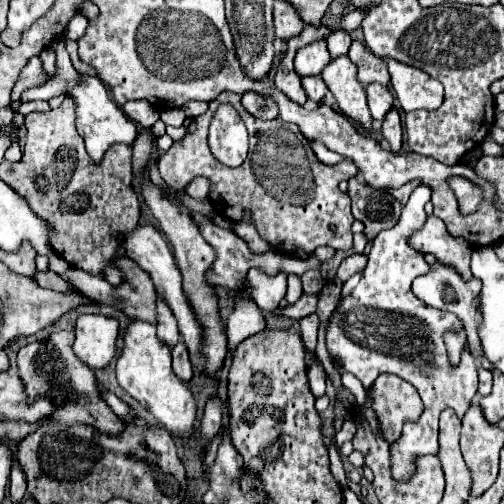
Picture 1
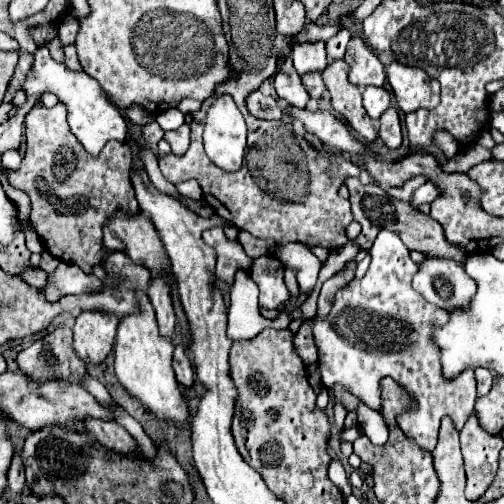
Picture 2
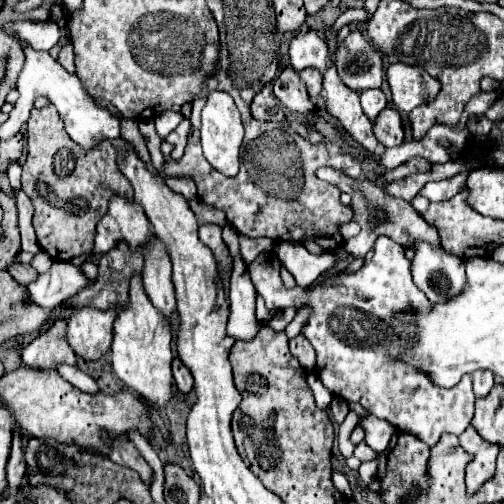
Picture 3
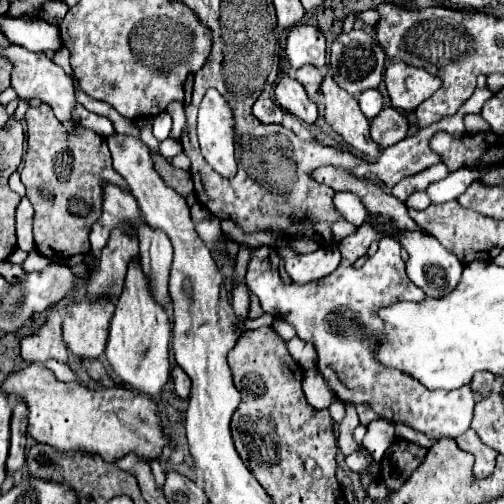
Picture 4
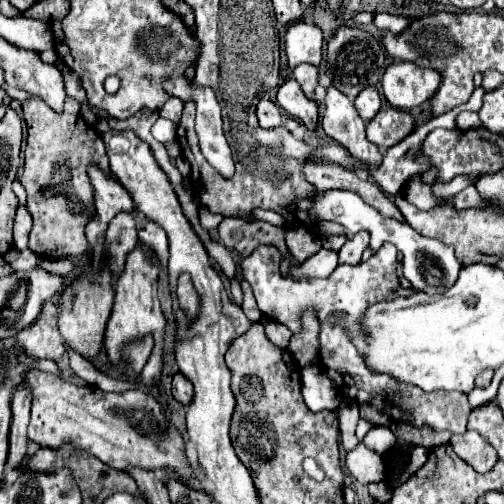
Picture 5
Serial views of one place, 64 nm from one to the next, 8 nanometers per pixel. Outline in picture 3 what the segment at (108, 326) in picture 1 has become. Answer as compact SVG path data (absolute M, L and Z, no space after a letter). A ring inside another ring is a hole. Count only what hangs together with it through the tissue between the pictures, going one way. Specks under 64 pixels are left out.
M90 306L72 308L66 328L66 340L76 356L84 360L100 360L112 344L112 322L116 310L98 310Z

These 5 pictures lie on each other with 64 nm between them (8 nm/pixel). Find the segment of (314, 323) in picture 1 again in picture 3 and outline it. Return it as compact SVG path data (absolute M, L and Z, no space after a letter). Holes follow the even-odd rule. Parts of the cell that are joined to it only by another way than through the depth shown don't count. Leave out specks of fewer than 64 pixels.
M295 338L289 340L289 349L291 354L294 354L294 358L306 368L306 370L314 370L314 364L316 364L316 353L312 349L312 346L308 344L306 340L295 340Z

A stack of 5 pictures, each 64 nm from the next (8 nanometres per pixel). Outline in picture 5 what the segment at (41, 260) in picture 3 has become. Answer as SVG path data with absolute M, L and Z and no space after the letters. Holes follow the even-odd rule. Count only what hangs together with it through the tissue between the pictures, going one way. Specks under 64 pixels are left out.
M22 250L14 260L8 262L14 270L30 270L30 268L36 268L38 264L38 256L30 250Z

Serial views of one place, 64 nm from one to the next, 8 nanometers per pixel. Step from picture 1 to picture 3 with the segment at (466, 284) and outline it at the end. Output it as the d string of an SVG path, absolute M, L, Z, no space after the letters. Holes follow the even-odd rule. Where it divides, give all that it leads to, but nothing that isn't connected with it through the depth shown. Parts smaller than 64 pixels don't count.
M414 242L412 280L432 304L450 300L464 286L464 262L458 256L434 248L428 242Z

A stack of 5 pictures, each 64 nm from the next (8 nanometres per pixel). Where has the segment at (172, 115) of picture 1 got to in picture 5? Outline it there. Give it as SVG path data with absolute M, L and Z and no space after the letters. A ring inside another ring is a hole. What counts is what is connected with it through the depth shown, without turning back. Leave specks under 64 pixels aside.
M160 116L160 118L154 122L154 126L152 126L152 136L154 136L158 142L162 142L162 144L174 142L174 140L176 140L176 126L174 126L174 122Z

